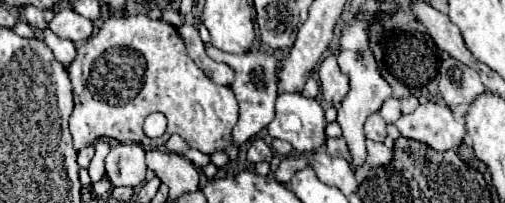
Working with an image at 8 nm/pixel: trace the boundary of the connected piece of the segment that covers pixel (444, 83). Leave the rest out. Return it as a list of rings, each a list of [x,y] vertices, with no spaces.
[[[447,58],[439,66],[439,94],[449,108],[467,108],[471,100],[485,90],[479,74],[455,58]]]

